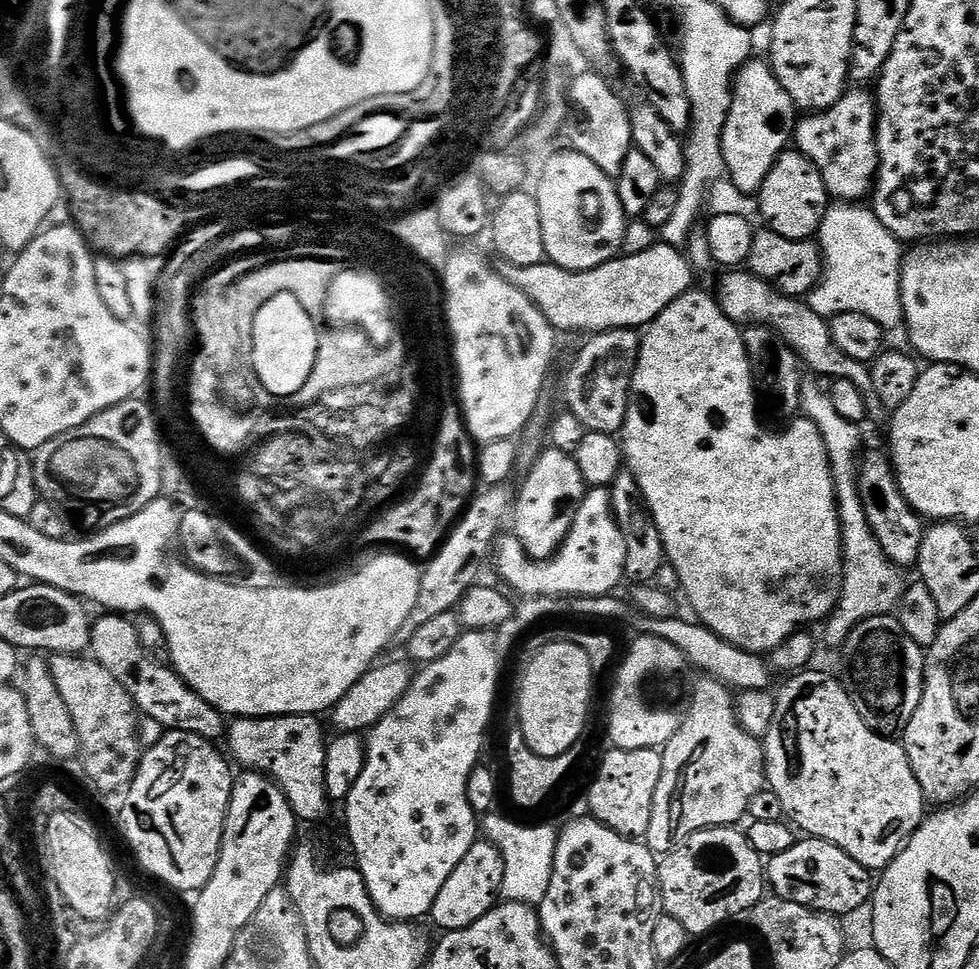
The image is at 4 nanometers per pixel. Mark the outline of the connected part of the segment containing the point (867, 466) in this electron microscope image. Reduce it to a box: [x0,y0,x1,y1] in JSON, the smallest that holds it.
[860,451,926,569]

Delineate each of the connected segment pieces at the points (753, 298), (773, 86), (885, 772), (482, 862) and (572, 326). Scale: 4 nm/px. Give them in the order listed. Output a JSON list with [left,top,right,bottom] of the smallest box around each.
[[718,270,886,419],[722,59,798,194],[762,671,924,870],[430,838,506,933],[498,242,693,335]]

